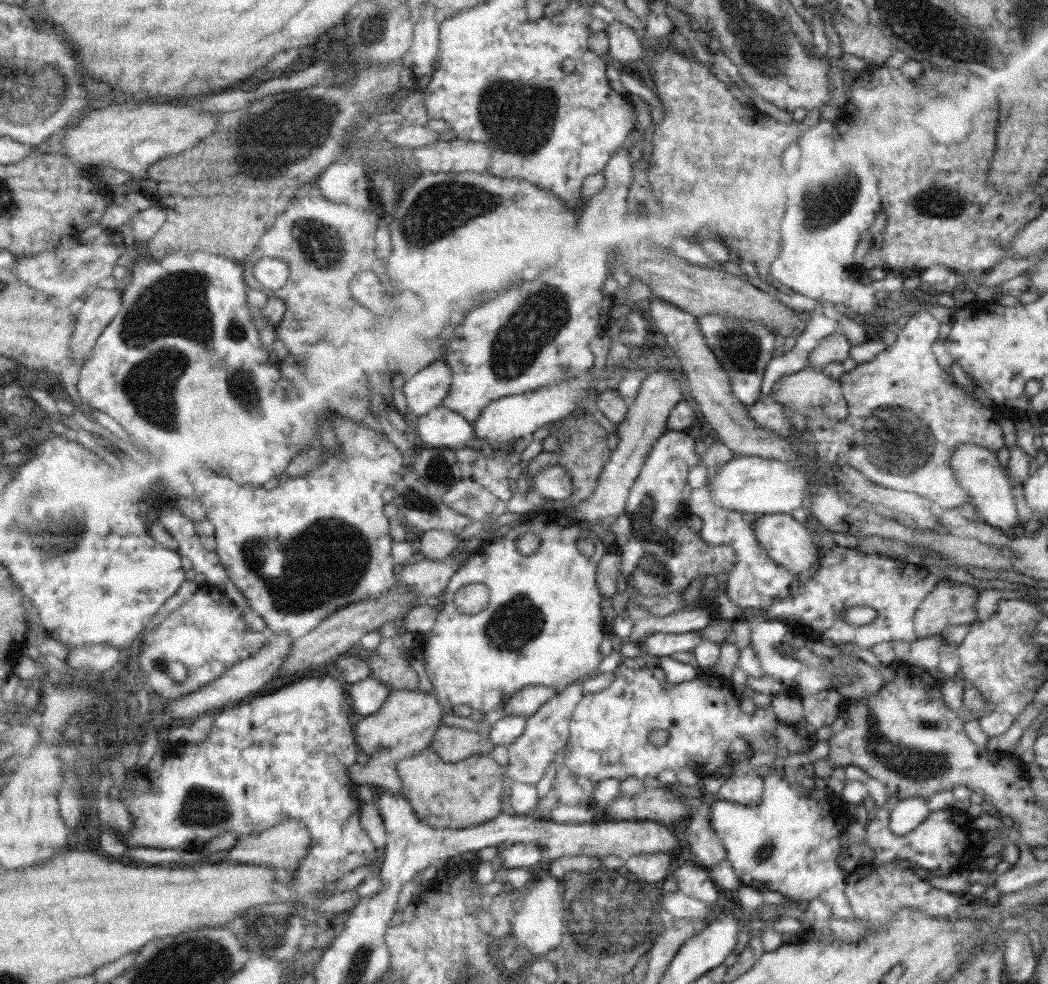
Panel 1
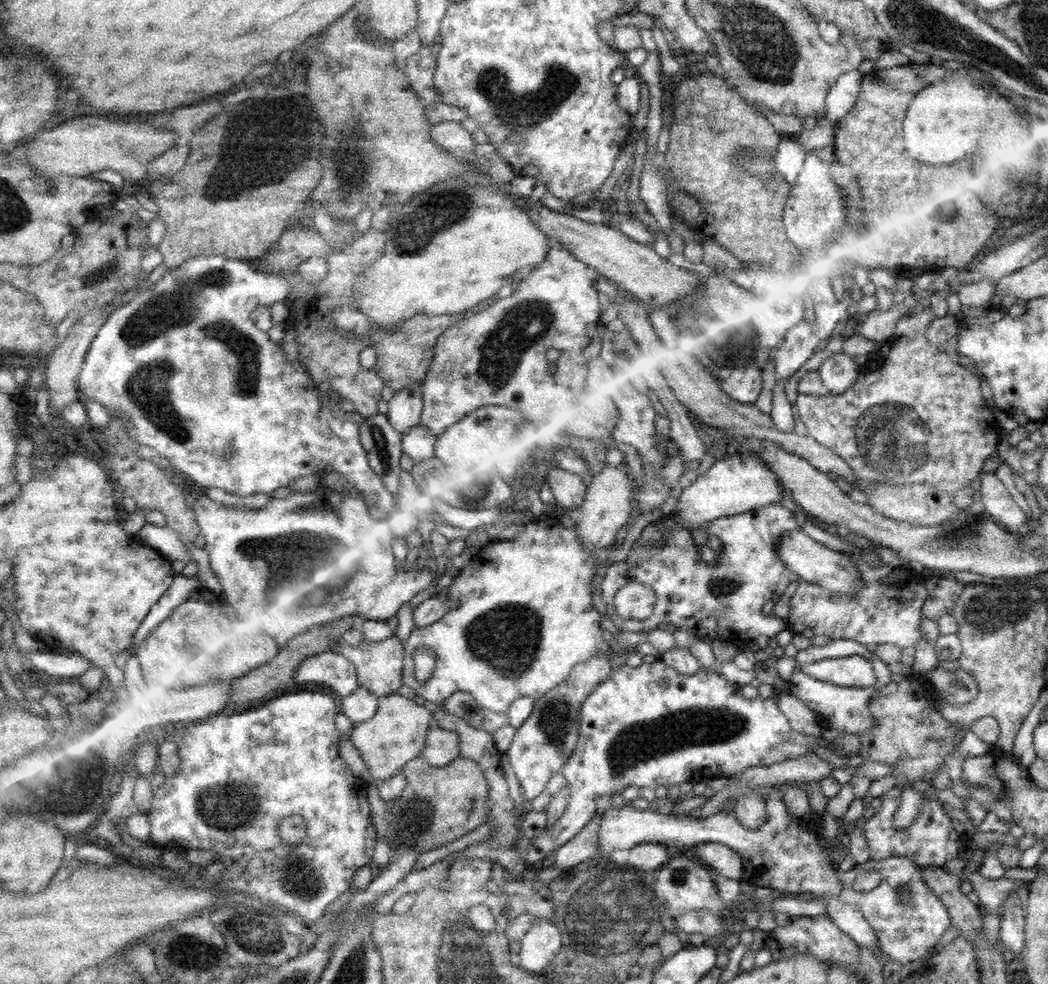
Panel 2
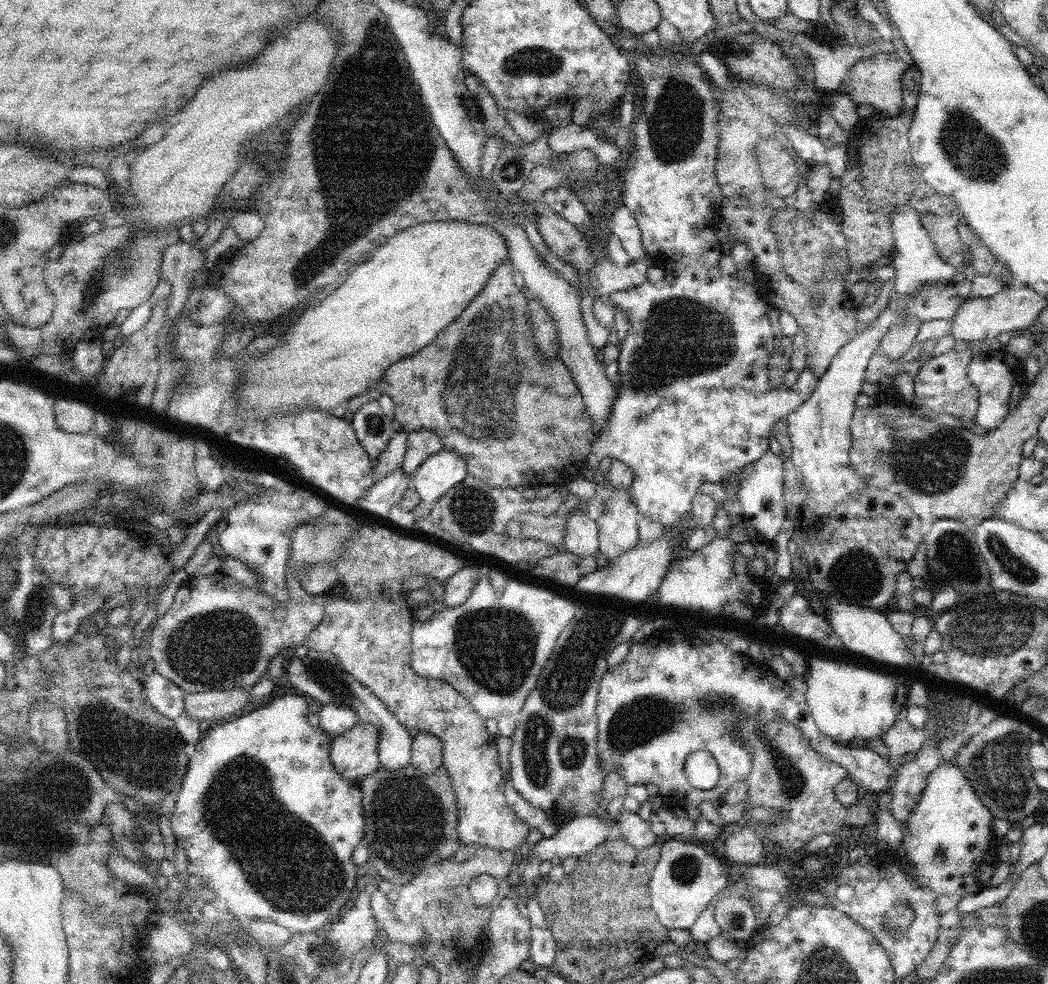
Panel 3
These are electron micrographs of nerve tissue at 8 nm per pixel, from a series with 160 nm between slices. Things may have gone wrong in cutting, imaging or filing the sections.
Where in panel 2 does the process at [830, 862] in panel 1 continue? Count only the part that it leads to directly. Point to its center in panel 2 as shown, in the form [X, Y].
[783, 853]

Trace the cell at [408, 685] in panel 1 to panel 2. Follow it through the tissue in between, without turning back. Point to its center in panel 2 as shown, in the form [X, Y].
[381, 666]

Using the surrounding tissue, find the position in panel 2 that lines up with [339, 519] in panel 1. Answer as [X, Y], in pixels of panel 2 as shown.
[328, 526]

